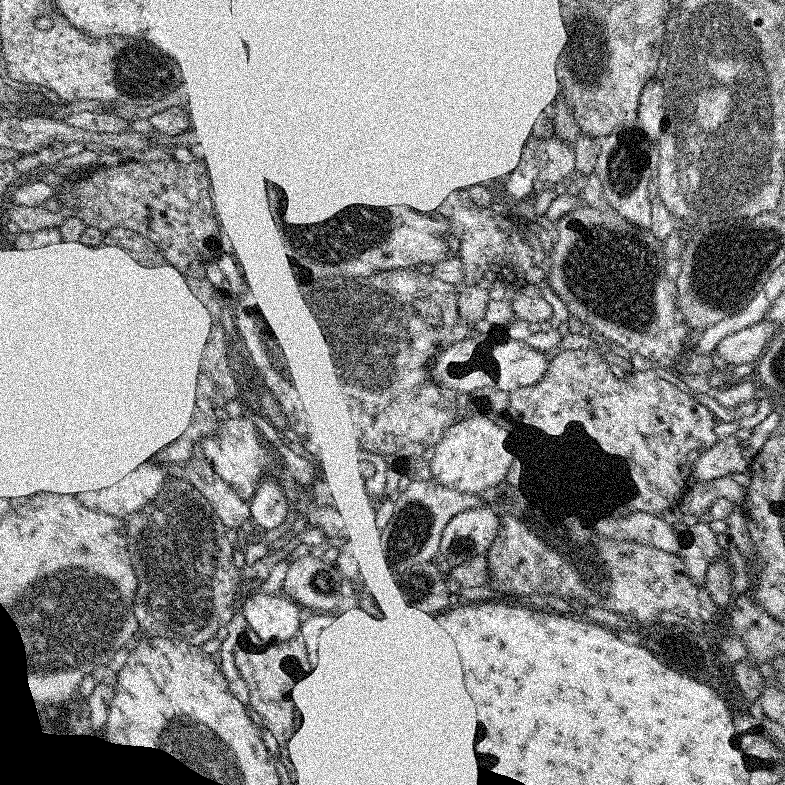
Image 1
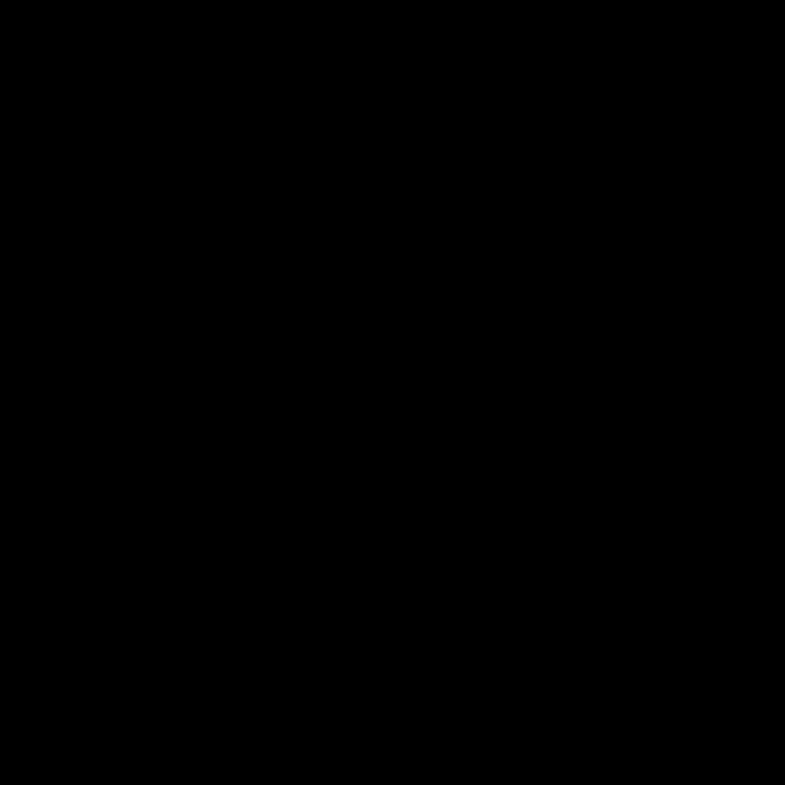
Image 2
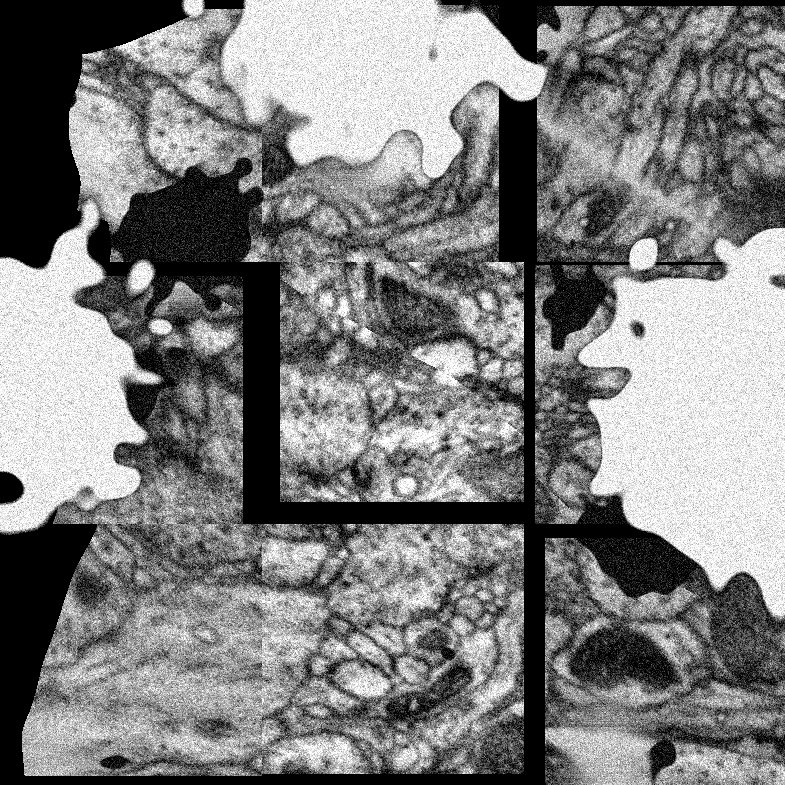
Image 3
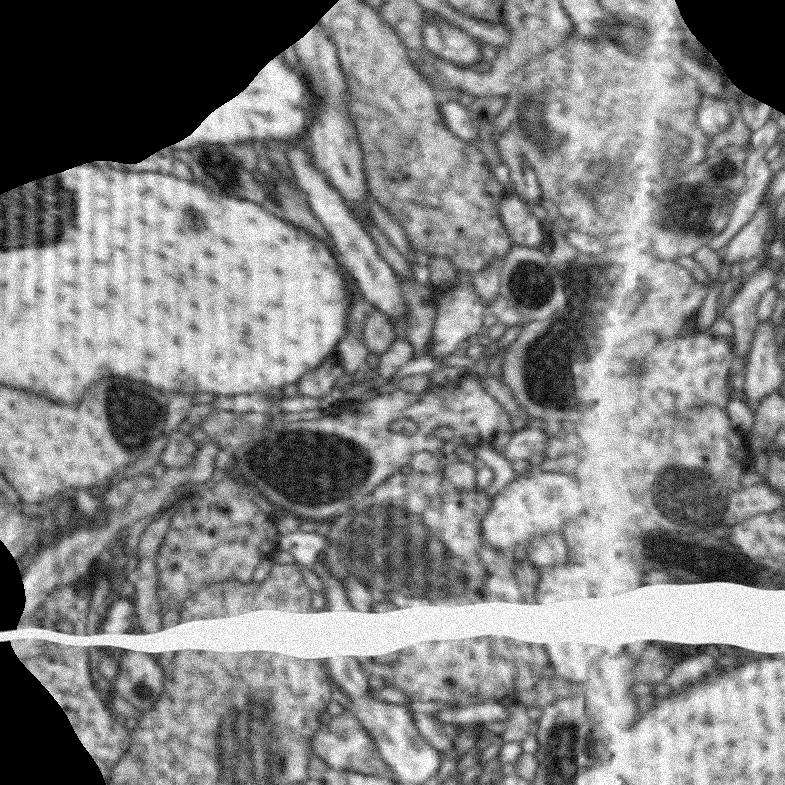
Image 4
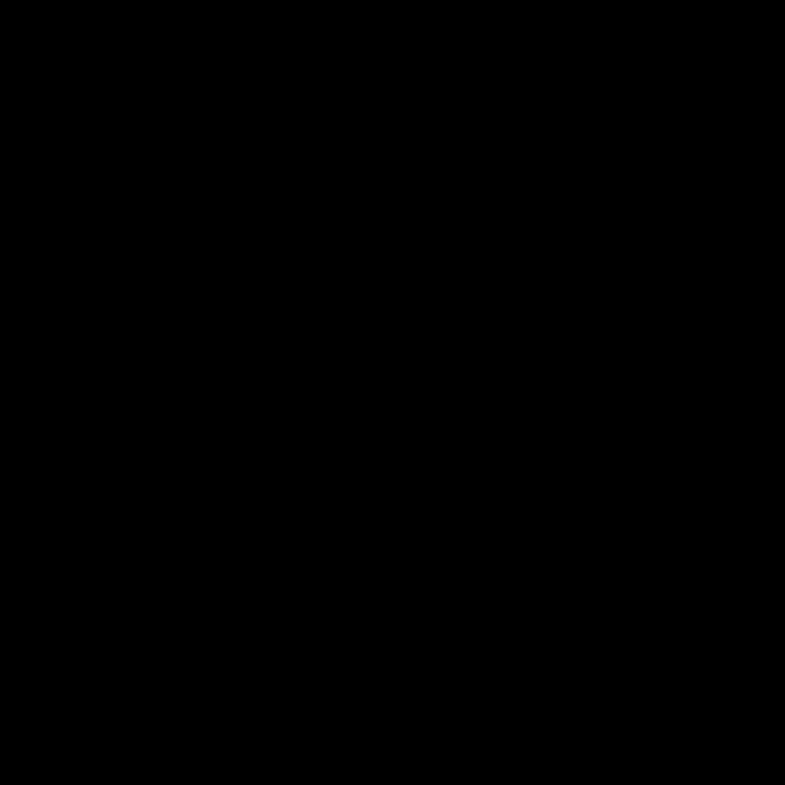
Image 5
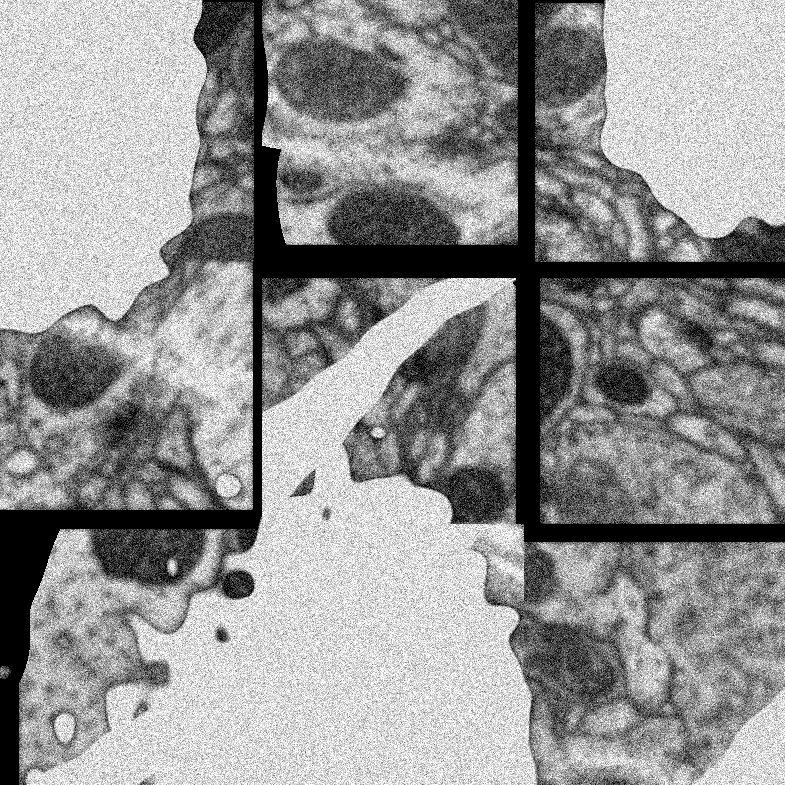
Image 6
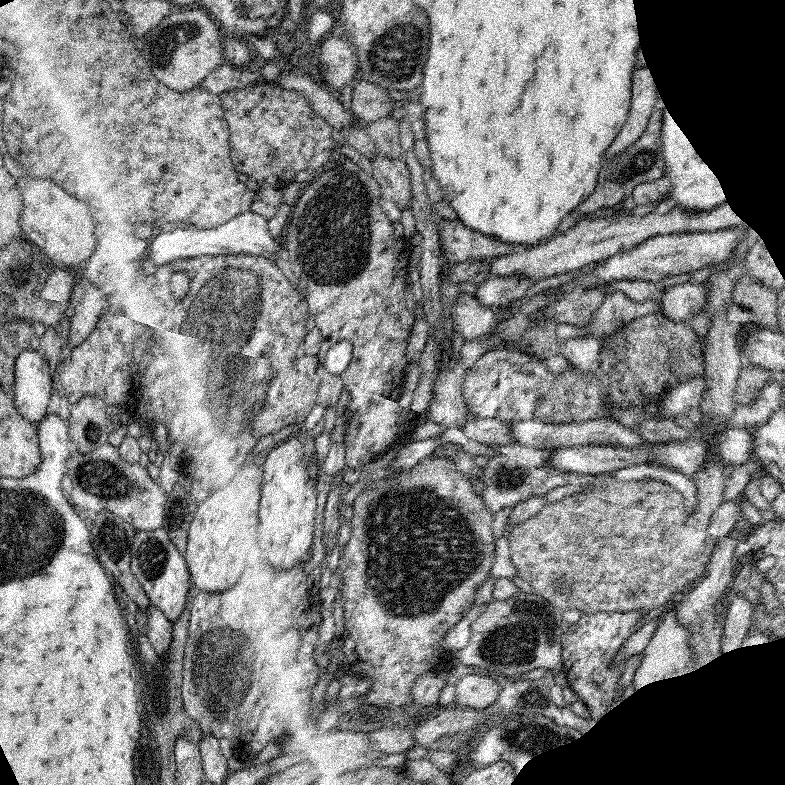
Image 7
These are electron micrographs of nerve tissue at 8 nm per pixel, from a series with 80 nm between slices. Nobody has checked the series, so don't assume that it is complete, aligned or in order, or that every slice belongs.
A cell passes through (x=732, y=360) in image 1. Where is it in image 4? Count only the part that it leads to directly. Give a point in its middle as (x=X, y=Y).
(x=744, y=246)

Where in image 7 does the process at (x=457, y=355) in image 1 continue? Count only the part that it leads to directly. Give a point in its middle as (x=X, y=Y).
(x=287, y=506)

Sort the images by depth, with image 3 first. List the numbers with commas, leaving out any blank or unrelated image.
3, 7, 6, 4, 1

